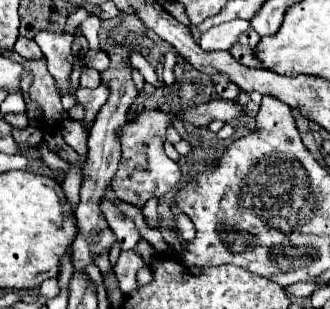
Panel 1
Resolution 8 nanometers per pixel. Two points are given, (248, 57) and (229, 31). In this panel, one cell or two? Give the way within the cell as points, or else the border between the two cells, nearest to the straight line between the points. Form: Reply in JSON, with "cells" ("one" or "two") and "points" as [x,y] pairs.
{"cells":"two","points":[[230,51],[236,45],[236,42],[238,42],[238,40],[241,39],[241,37],[243,37],[245,33],[249,33],[251,29]]}

